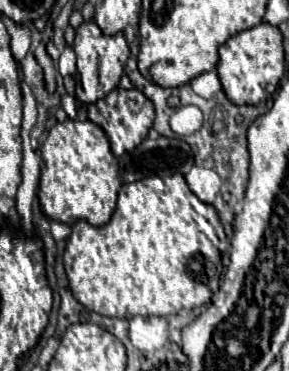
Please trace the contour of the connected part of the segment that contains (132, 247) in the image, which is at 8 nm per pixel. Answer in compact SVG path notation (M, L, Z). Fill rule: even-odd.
M175 173L171 177L147 177L141 181L133 181L133 183L125 183L119 189L119 199L117 199L117 209L111 215L109 223L105 223L103 227L93 227L87 221L77 221L71 227L71 235L67 239L67 247L65 247L65 255L63 255L63 263L65 263L65 273L69 279L69 287L73 291L73 297L77 297L77 301L81 305L85 305L89 311L95 311L99 315L107 315L107 317L135 317L135 315L157 315L157 317L165 317L165 315L175 315L181 309L193 309L193 307L201 307L205 303L209 303L213 291L211 285L219 283L219 274L223 270L221 262L221 254L218 249L219 238L216 234L215 227L219 222L217 211L211 204L203 203L198 197L191 192L183 175Z

